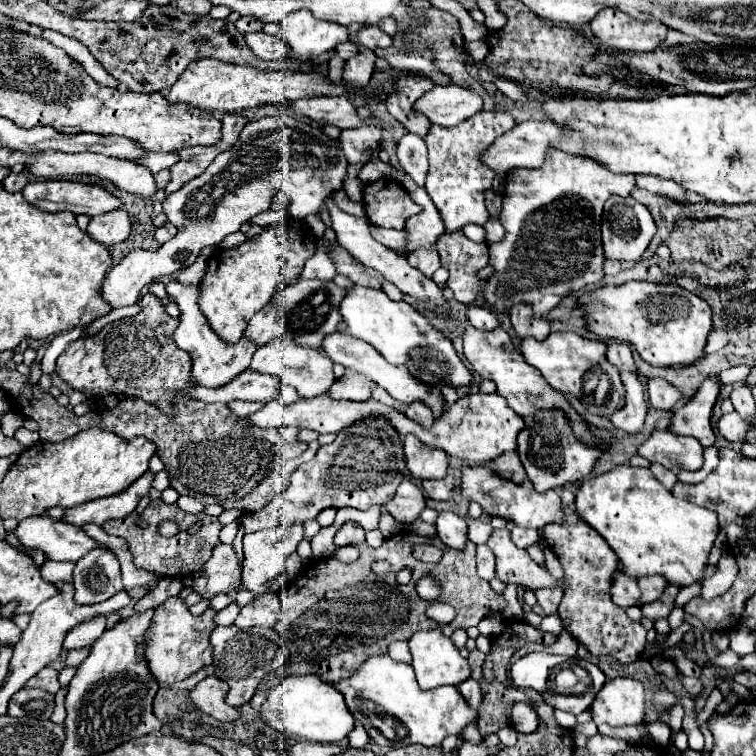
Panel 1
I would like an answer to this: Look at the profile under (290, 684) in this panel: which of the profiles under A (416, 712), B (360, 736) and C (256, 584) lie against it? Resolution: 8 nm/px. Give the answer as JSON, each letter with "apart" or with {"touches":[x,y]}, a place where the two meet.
{"A":{"touches":[345,701]},"B":{"touches":[350,732]},"C":"apart"}

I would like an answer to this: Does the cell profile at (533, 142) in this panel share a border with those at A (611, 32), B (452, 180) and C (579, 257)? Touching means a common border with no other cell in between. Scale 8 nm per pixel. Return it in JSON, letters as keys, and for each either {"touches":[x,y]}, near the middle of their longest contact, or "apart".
{"A":"apart","B":{"touches":[488,147]},"C":{"touches":[528,167]}}

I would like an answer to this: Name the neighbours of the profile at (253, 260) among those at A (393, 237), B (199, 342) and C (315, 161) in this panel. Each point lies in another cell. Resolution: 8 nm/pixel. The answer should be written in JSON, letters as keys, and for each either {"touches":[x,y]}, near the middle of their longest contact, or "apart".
{"A":"apart","B":{"touches":[210,325]},"C":{"touches":[294,217]}}

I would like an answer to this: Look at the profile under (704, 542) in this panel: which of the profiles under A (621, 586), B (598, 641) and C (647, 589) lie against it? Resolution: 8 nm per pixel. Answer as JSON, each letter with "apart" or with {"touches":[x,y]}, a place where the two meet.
{"A":{"touches":[627,575]},"B":{"touches":[598,534]},"C":{"touches":[654,575]}}

